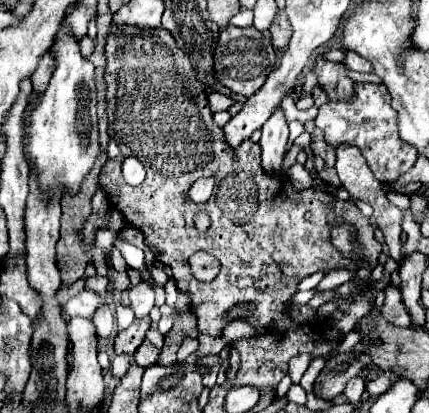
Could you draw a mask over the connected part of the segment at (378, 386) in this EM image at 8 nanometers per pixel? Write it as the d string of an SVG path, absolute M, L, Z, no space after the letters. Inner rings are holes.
M377 376L375 380L371 380L369 384L367 384L367 390L369 390L369 394L375 394L375 396L379 396L379 394L383 394L383 392L387 392L389 388L391 388L391 378L385 378L385 376Z

